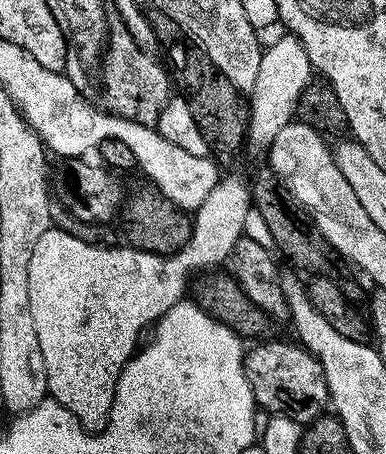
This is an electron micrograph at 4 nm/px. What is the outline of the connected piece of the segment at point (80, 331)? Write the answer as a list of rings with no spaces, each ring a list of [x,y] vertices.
[[[229,176],[226,180],[225,177],[218,179],[217,184],[211,190],[211,194],[207,194],[207,198],[195,209],[195,215],[191,220],[193,232],[189,236],[189,241],[172,254],[145,252],[142,248],[135,248],[132,246],[124,246],[125,248],[121,248],[122,246],[88,244],[56,226],[51,226],[43,234],[43,238],[39,238],[39,243],[35,245],[35,254],[31,254],[31,271],[27,277],[27,282],[31,286],[31,318],[35,318],[35,334],[39,334],[39,350],[43,350],[43,366],[47,366],[49,396],[54,400],[58,400],[67,410],[71,410],[71,414],[81,424],[82,428],[92,430],[97,434],[101,434],[101,432],[104,433],[106,429],[108,429],[109,411],[113,409],[113,399],[117,393],[119,374],[125,369],[125,363],[138,351],[139,343],[137,344],[137,339],[140,338],[141,331],[143,331],[148,324],[149,327],[156,325],[161,316],[167,314],[167,310],[171,310],[171,306],[175,306],[175,302],[179,302],[183,299],[186,295],[185,283],[188,282],[189,275],[191,275],[192,272],[201,274],[206,270],[216,269],[218,266],[221,266],[224,260],[226,263],[226,261],[232,257],[235,242],[239,242],[239,238],[246,235],[245,215],[247,215],[248,212],[251,212],[251,192],[247,187],[246,181],[244,184],[239,177]]]

